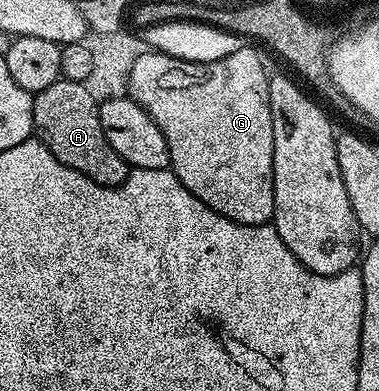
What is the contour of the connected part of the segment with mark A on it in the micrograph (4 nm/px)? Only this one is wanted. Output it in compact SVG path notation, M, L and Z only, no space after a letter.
M60 77L50 88L42 88L32 95L32 128L35 137L62 164L82 172L90 180L103 186L121 186L127 180L130 167L102 132L100 102L83 82Z

